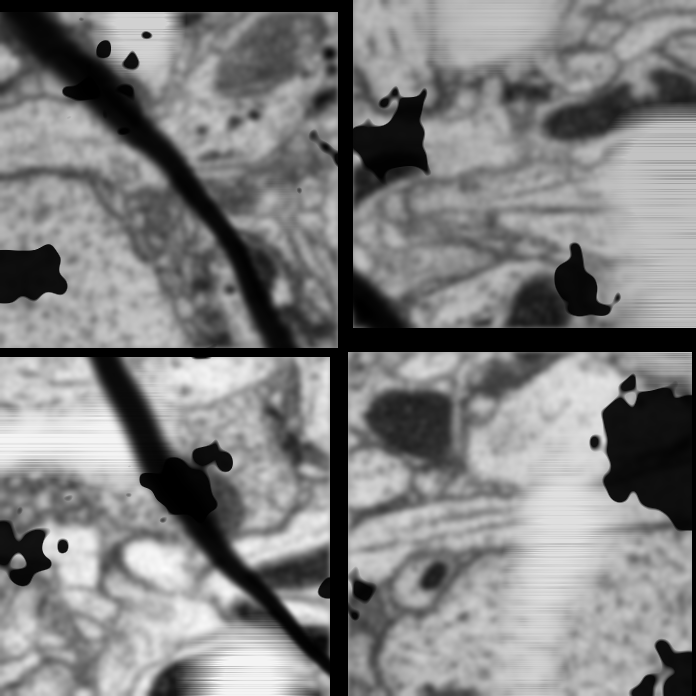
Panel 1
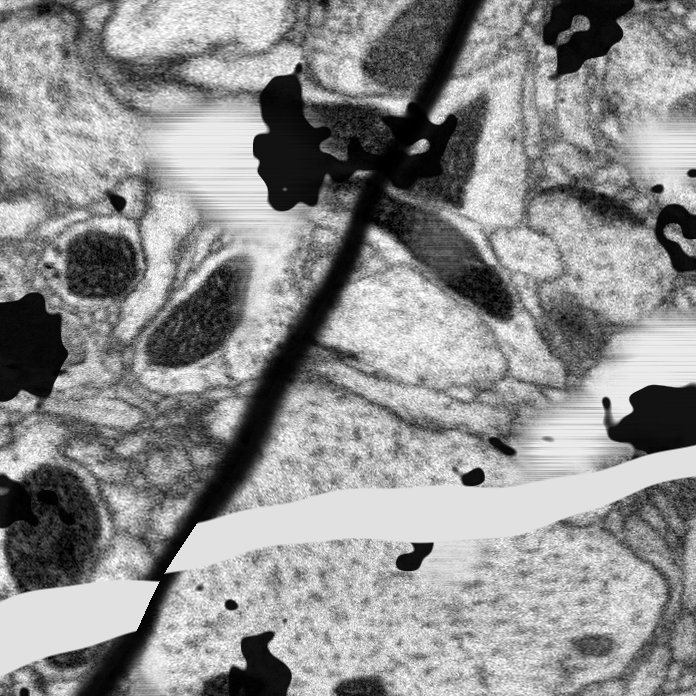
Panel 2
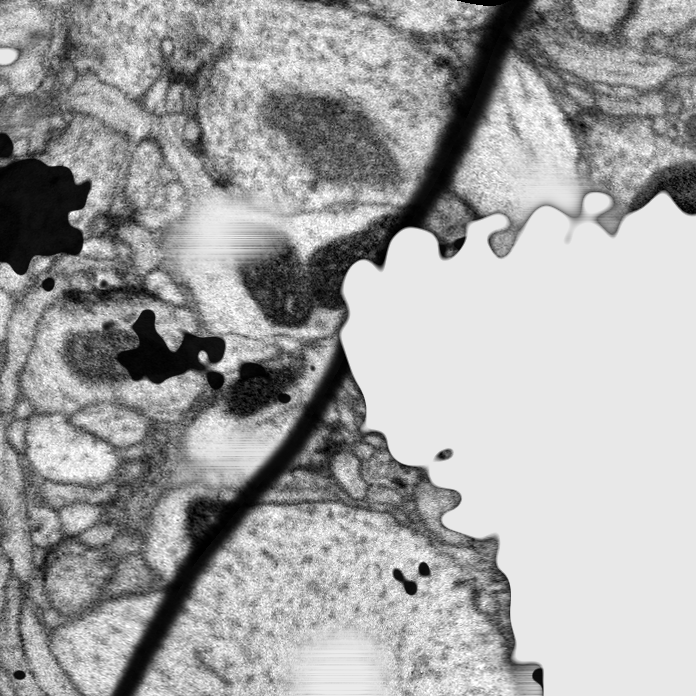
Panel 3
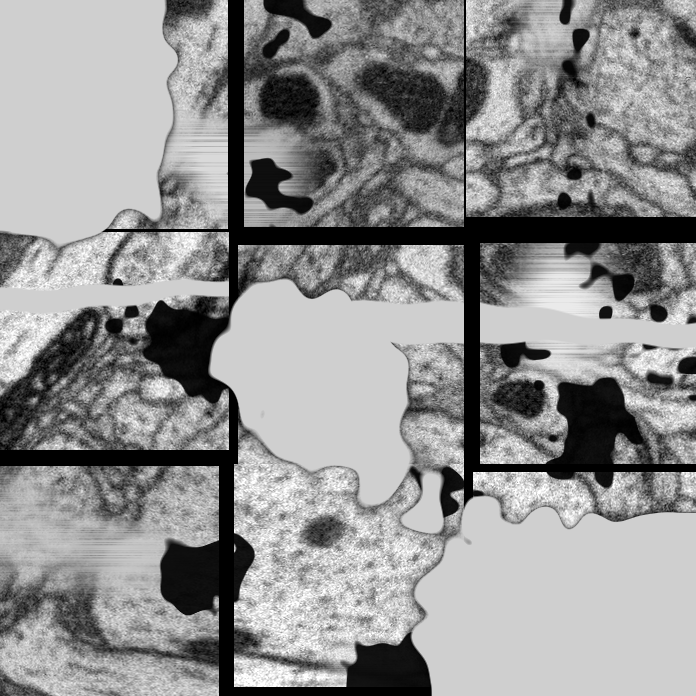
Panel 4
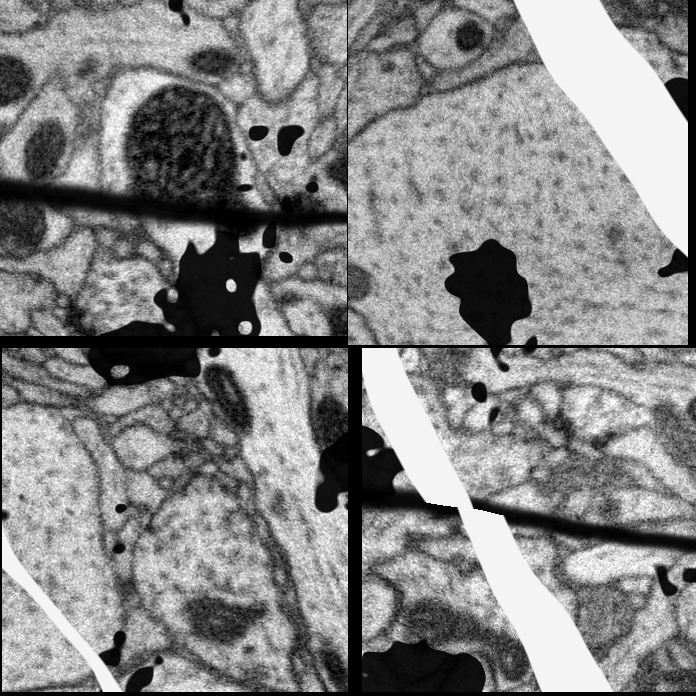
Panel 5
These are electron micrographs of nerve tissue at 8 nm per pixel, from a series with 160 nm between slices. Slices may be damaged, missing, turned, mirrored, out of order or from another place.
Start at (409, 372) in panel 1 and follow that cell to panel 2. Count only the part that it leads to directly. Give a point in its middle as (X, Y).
(534, 255)

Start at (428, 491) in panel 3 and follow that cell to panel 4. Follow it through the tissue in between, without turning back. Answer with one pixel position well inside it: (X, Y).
(196, 414)

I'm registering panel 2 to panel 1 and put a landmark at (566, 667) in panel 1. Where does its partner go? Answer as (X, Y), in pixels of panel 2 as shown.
(424, 609)

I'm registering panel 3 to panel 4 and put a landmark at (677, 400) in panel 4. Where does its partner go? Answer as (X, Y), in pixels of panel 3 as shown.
(30, 482)

